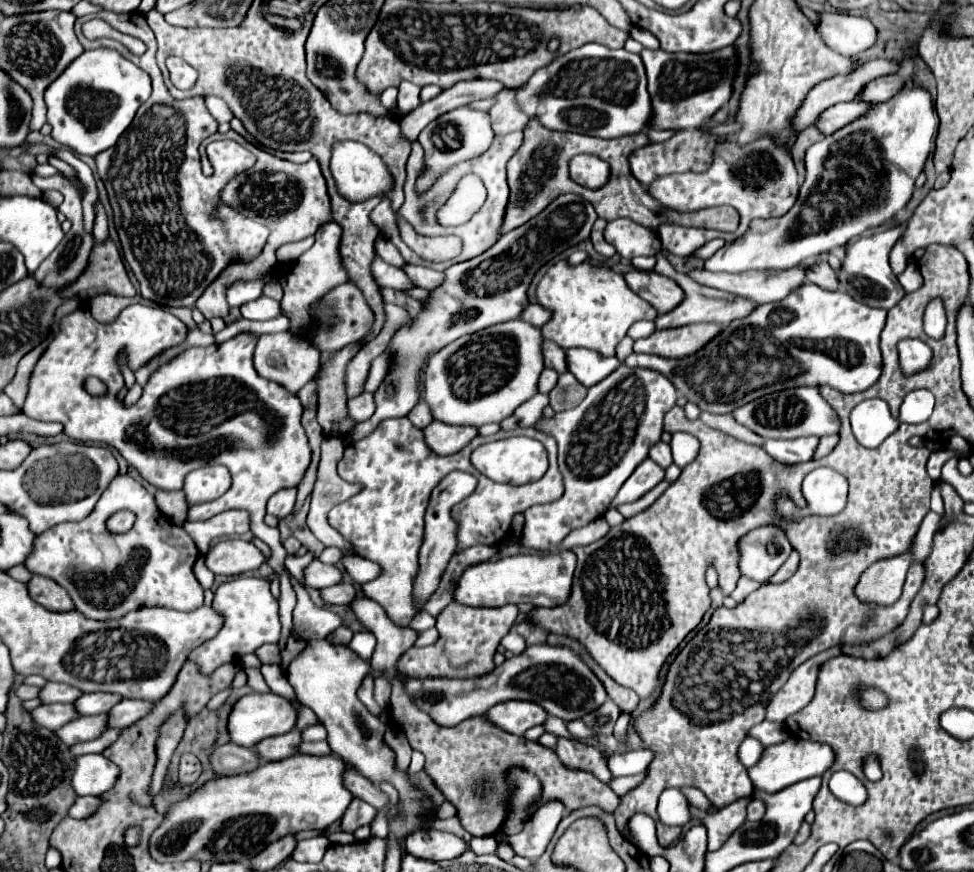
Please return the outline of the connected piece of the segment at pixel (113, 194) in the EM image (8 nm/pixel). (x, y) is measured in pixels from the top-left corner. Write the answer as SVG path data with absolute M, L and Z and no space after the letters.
M97 12L95 18L105 20L119 32L141 38L147 44L147 52L145 56L133 56L125 46L113 40L87 40L81 34L81 24L91 20L91 16L77 18L75 22L75 34L83 48L95 50L99 44L109 44L111 50L117 50L137 64L153 80L153 94L137 110L133 124L121 134L113 148L95 156L97 172L109 194L125 260L139 280L143 298L157 304L193 308L203 290L229 262L251 260L267 242L269 230L265 226L237 214L219 200L227 184L225 180L249 170L255 164L255 156L235 141L211 142L206 153L215 172L209 178L203 176L197 148L207 136L217 132L217 120L209 116L205 100L199 96L177 102L169 96L155 62L155 34L143 14Z

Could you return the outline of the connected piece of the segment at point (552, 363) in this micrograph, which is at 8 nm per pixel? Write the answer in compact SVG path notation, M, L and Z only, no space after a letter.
M543 340L543 356L545 356L545 366L547 368L553 368L555 372L563 374L567 372L567 366L565 366L565 350L557 344L553 344L551 340Z

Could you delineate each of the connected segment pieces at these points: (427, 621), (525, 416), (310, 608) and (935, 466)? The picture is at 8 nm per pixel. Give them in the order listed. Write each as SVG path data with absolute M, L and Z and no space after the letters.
M419 612L419 614L413 618L413 622L411 622L409 626L411 626L413 630L417 630L417 632L423 632L423 630L435 626L435 618L429 616L427 612Z
M537 392L537 396L529 398L525 404L521 404L521 408L517 408L517 412L513 412L513 416L509 416L501 422L501 430L515 430L515 428L533 426L541 418L541 410L547 406L547 402L549 402L549 398L541 396Z
M285 568L287 575L290 578L293 590L297 592L297 606L293 610L293 624L295 624L295 632L301 638L307 640L321 640L327 634L331 634L335 628L341 626L341 618L325 608L315 606L309 600L309 594L305 592L305 588L289 573Z
M951 450L931 452L931 456L929 456L929 460L927 460L927 472L929 472L929 476L931 476L933 480L939 480L939 476L941 476L941 466L943 466L943 462L945 462L949 456L955 456L955 452L951 452Z

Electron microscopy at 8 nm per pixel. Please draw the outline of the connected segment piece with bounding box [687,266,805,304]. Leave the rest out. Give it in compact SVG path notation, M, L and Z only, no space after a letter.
M797 266L791 270L779 272L745 272L745 274L717 274L703 268L695 268L687 272L689 278L705 284L709 288L717 288L729 292L733 296L745 296L757 304L779 302L793 288L805 282L805 266Z

